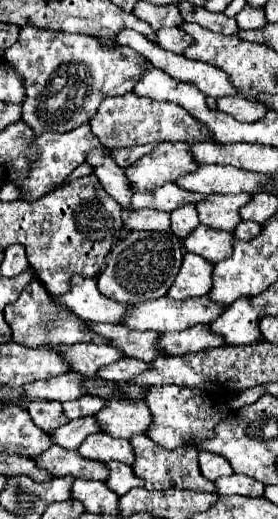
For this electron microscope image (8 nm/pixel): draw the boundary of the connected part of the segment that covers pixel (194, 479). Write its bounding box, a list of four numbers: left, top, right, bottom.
[130,436,216,492]

